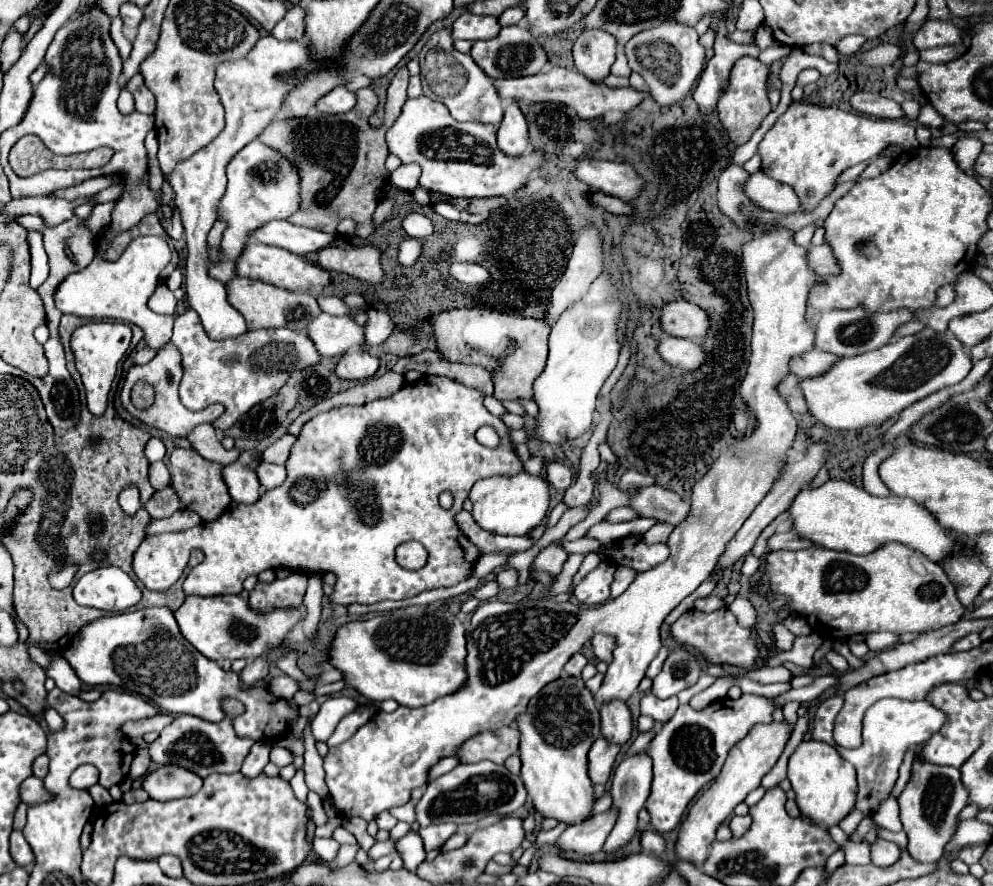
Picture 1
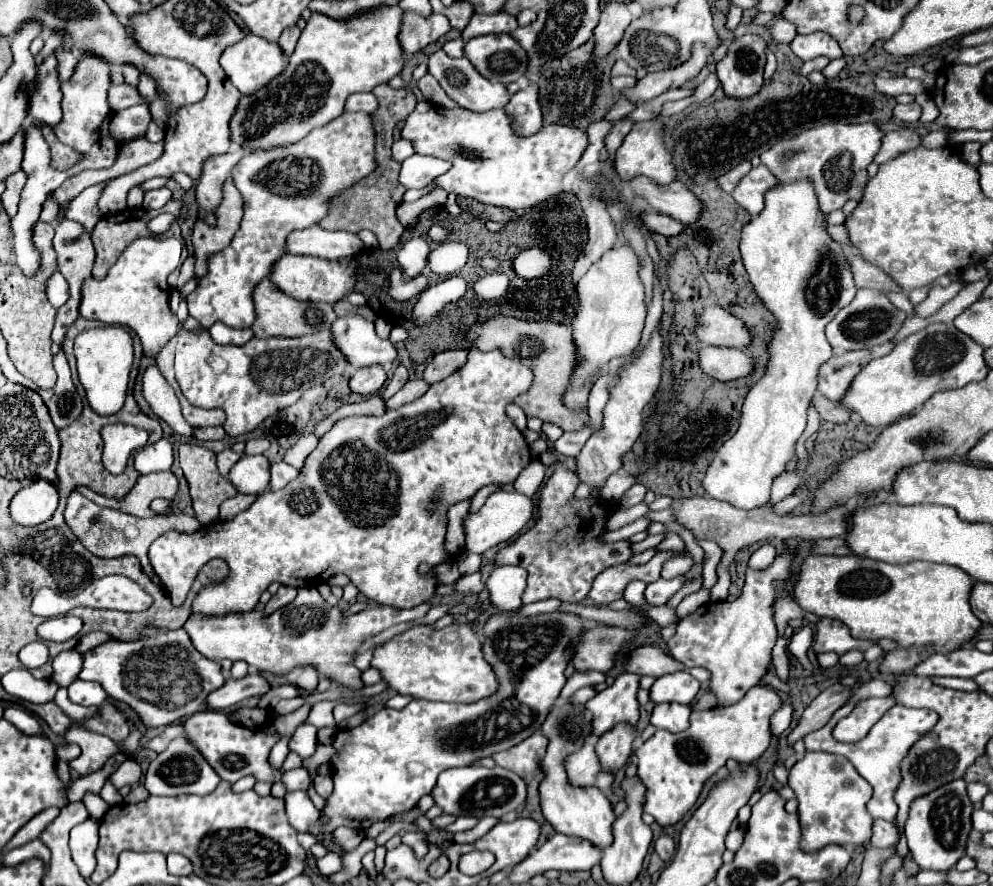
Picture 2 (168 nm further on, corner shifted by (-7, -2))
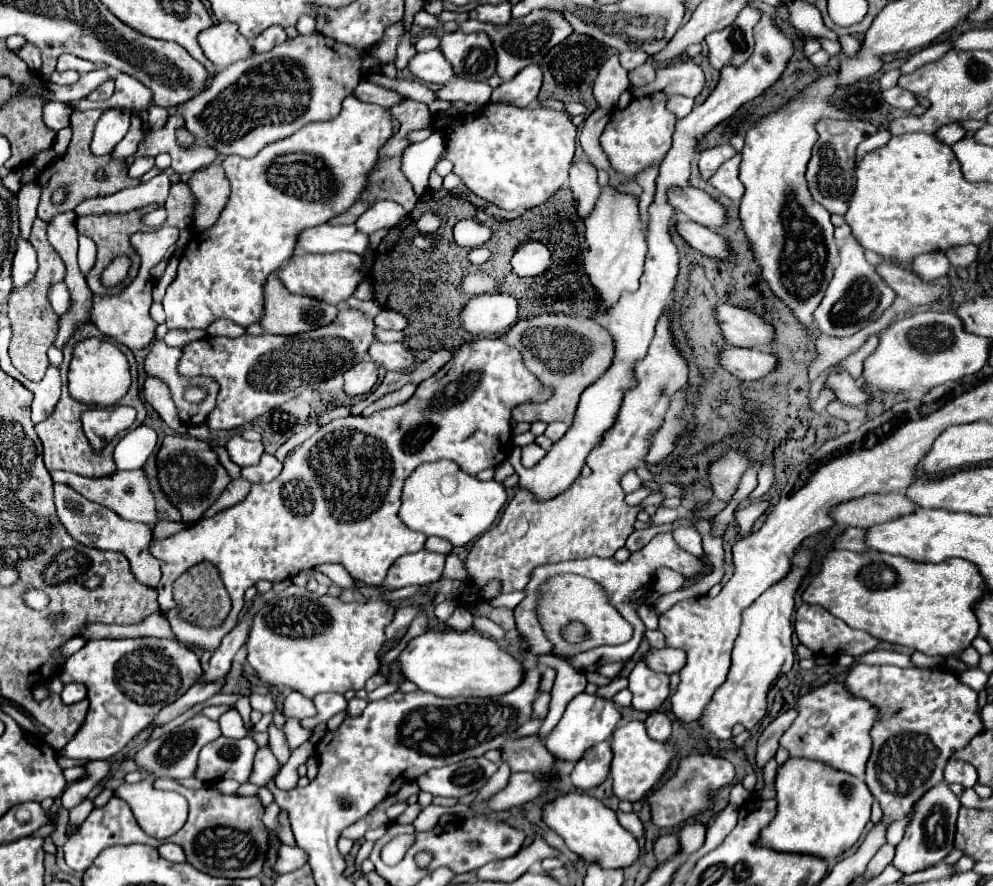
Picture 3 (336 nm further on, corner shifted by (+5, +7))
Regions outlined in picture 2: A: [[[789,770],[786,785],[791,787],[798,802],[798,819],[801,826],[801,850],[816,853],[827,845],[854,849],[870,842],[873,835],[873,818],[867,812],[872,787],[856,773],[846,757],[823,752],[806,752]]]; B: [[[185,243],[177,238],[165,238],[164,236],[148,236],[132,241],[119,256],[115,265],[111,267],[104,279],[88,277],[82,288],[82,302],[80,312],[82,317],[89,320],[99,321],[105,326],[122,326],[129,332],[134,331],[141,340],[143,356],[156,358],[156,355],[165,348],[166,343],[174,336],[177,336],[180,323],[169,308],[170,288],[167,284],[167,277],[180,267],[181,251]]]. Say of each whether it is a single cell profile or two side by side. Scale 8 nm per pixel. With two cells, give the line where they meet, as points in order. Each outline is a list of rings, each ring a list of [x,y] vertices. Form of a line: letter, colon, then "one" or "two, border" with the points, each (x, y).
A: one
B: one

